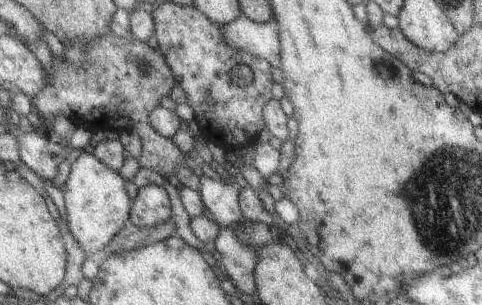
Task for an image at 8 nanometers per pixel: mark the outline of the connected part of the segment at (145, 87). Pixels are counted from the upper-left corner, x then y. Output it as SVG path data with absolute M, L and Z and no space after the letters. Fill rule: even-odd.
M109 33L95 38L93 42L75 40L71 46L64 48L63 58L53 55L51 70L45 70L45 84L31 102L33 110L48 125L48 132L57 116L67 116L77 126L92 133L101 128L107 134L118 135L122 130L137 134L142 146L141 155L137 157L140 168L149 168L172 179L179 166L188 164L187 156L172 139L153 130L148 116L165 96L170 96L173 84L175 76L161 52L146 42Z

